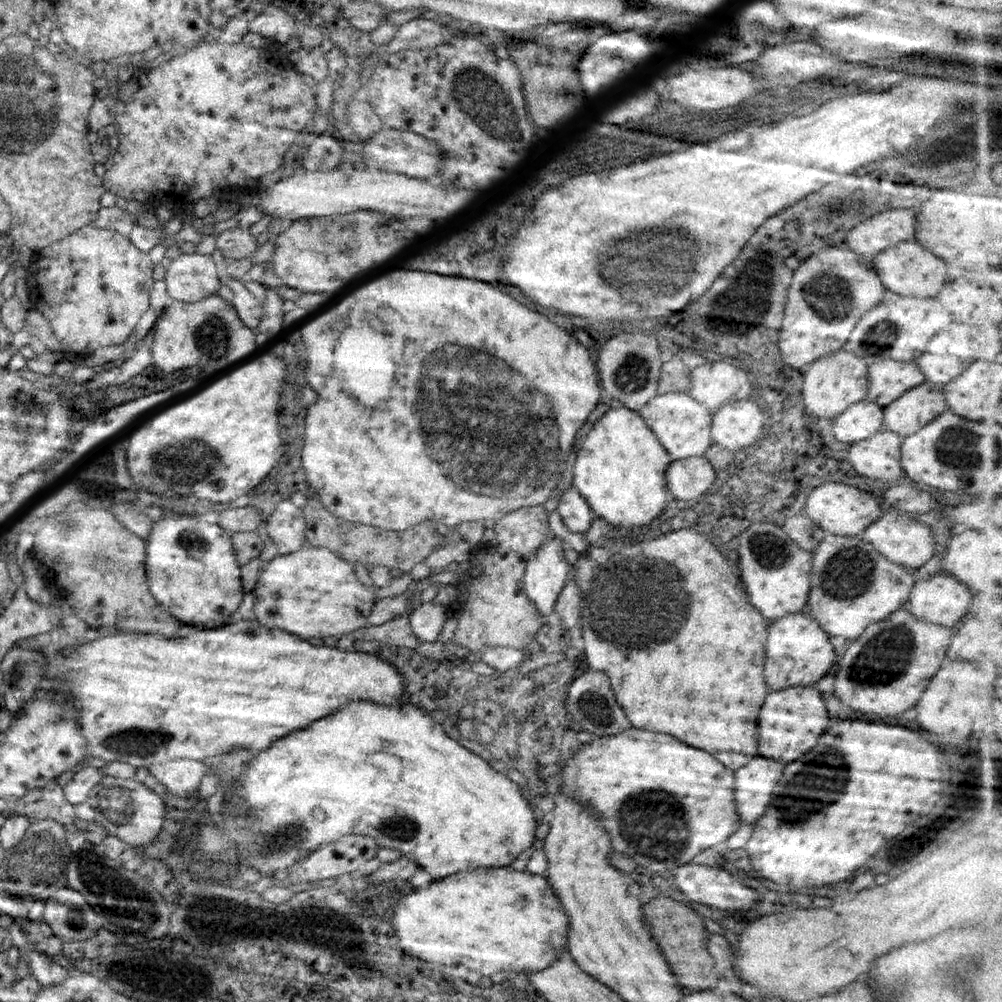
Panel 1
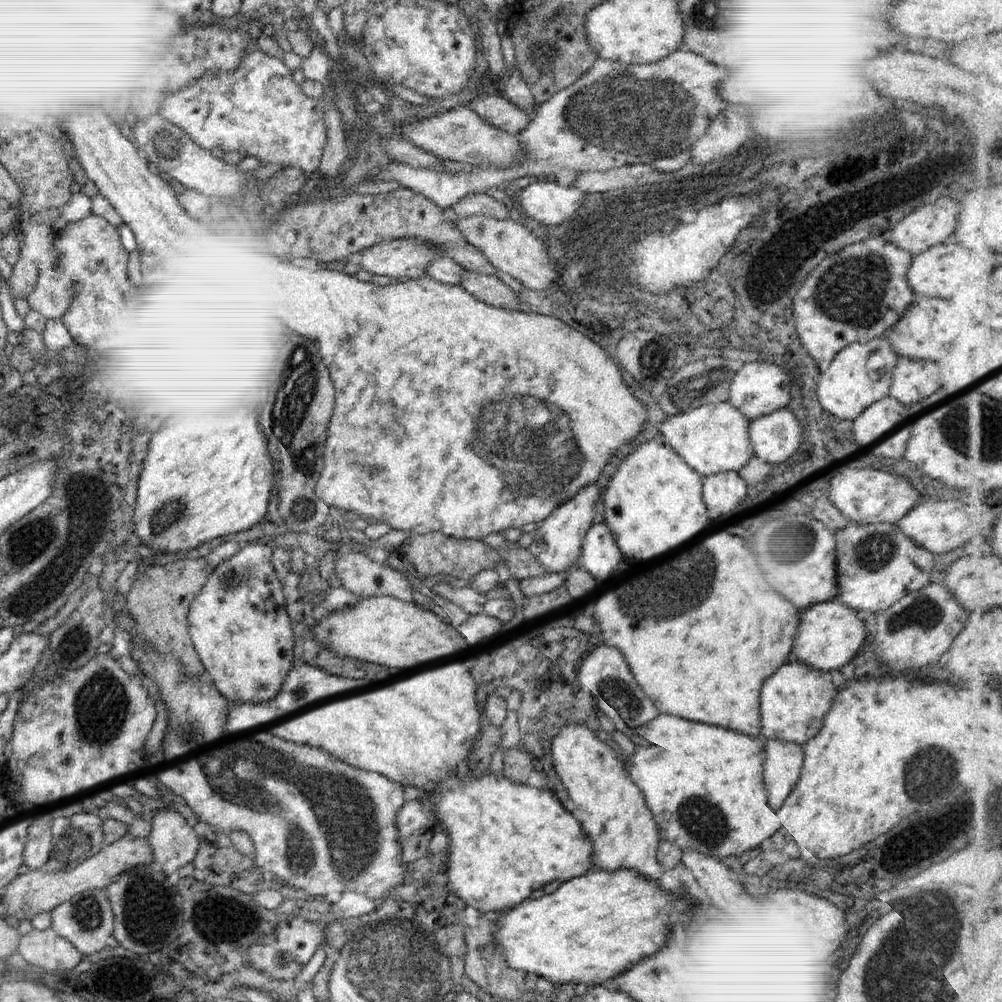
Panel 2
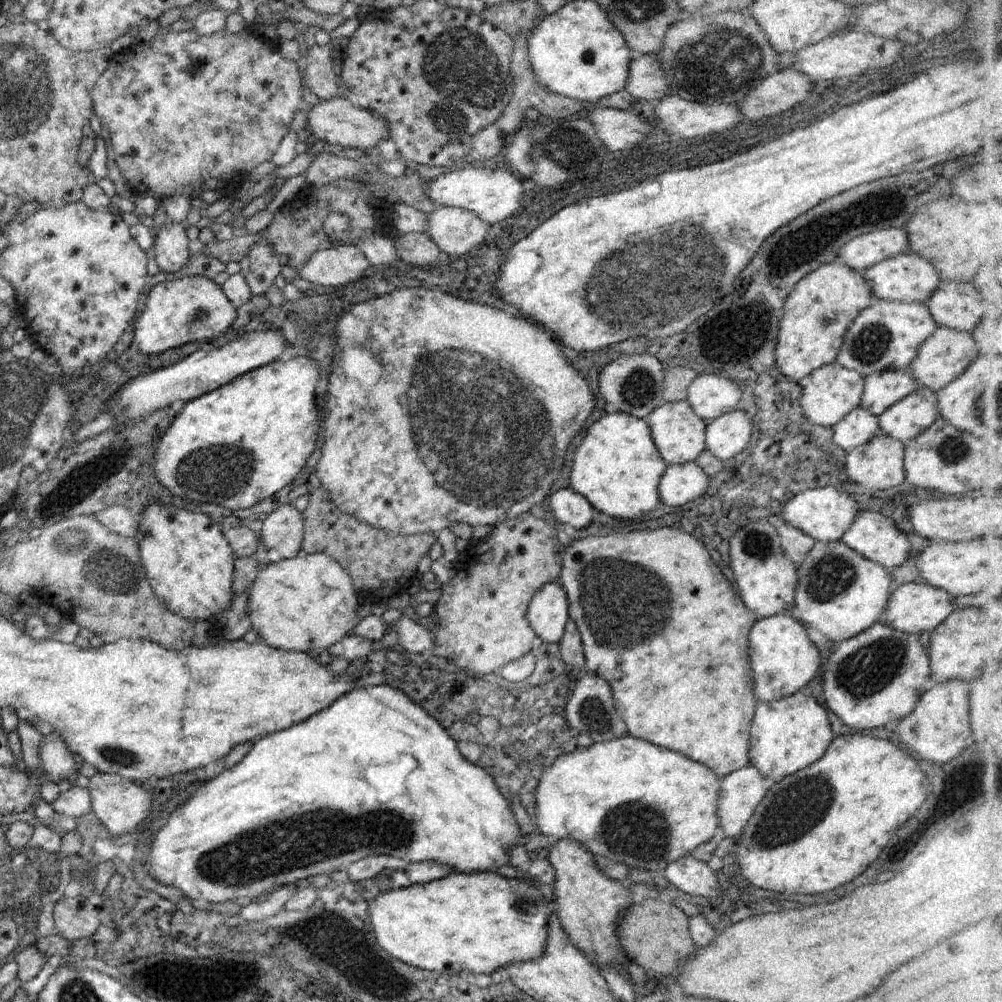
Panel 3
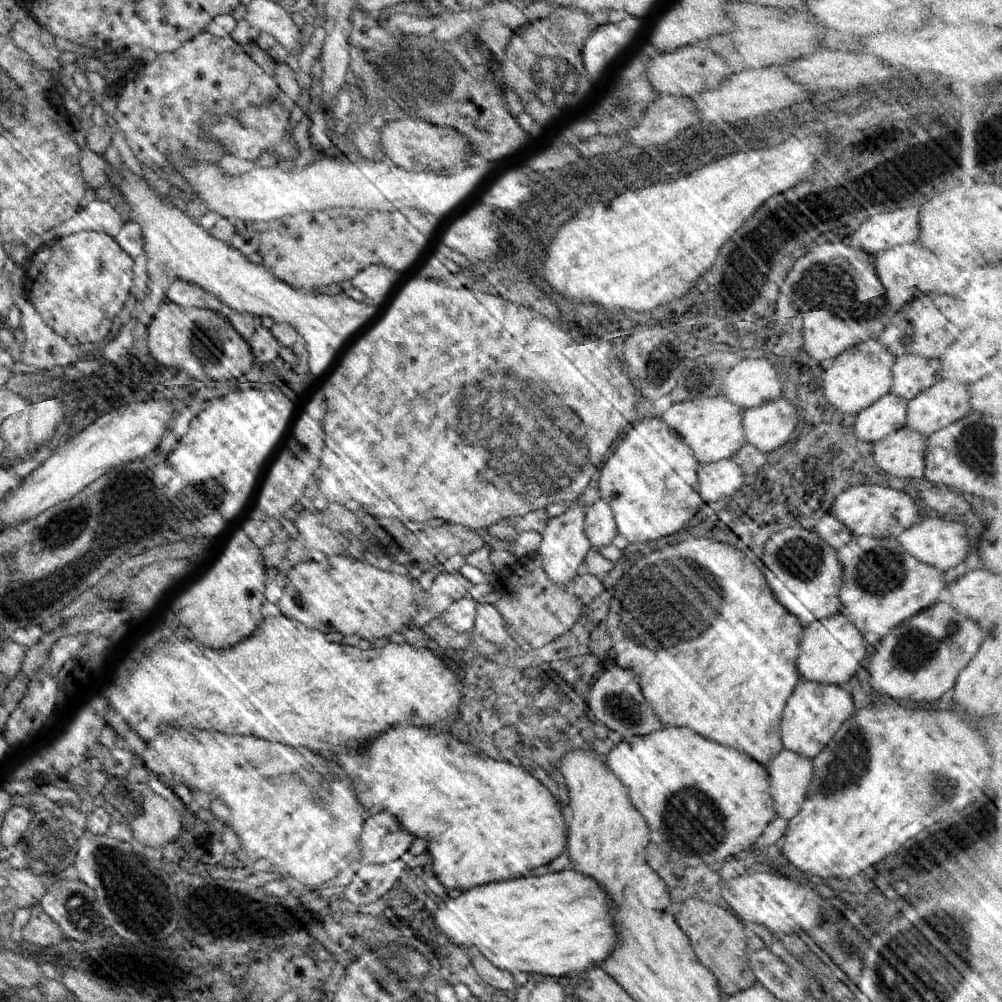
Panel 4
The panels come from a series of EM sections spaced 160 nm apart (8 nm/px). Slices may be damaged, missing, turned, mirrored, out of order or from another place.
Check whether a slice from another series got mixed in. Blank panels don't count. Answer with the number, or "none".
none

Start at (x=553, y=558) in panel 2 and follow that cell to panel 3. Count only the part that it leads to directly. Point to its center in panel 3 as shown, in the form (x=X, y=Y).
(x=548, y=615)

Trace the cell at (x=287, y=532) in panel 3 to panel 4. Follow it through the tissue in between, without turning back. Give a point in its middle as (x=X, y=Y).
(x=313, y=531)

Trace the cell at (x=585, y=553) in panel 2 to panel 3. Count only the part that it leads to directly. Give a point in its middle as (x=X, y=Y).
(x=571, y=510)

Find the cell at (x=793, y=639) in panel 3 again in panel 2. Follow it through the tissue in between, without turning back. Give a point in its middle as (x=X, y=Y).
(x=829, y=635)

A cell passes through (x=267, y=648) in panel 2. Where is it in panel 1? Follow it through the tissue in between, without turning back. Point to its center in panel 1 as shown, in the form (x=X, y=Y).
(x=193, y=571)

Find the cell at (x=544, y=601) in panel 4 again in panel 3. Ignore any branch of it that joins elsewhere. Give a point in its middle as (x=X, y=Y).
(x=483, y=612)

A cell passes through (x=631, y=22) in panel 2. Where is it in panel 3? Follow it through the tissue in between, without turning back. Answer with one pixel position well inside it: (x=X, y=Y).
(x=575, y=53)

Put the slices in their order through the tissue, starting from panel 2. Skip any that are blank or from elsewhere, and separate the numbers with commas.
2, 4, 1, 3

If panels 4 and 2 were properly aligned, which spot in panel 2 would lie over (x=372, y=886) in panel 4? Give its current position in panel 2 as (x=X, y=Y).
(x=371, y=896)

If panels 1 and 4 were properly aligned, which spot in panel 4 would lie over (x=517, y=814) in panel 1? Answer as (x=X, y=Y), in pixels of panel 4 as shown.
(x=530, y=812)

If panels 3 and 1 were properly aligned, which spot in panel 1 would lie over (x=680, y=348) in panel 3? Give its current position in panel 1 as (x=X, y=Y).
(x=671, y=335)

